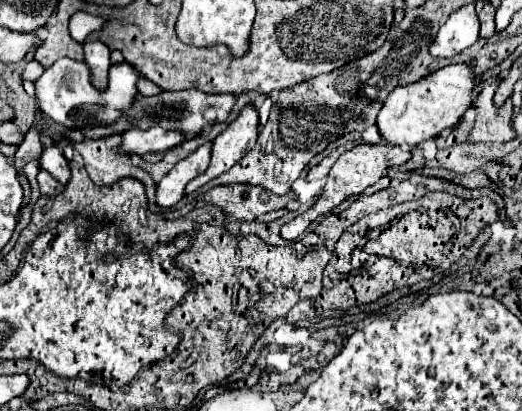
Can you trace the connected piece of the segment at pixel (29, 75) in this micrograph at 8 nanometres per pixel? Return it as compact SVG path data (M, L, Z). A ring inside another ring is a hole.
M30 61L28 67L24 69L24 79L26 81L36 81L44 73L44 67L38 61Z

